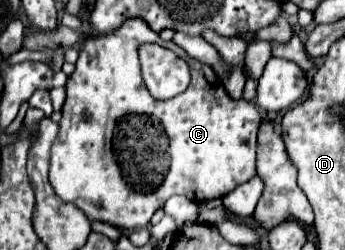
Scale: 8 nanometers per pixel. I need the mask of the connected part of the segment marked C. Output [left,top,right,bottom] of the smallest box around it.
[48,17,260,229]

